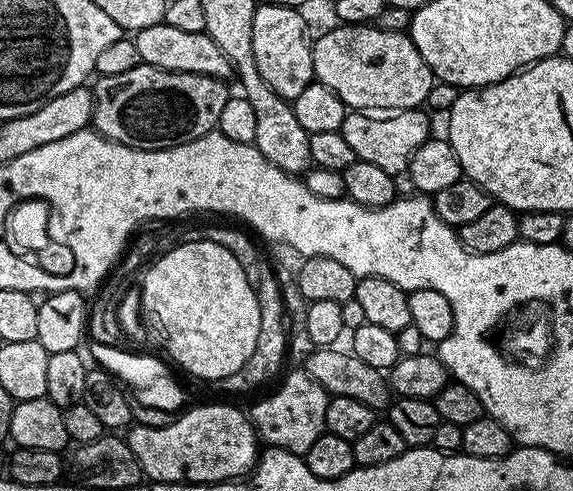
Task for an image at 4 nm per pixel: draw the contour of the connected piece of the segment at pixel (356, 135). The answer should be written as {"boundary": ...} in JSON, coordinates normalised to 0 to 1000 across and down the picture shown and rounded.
{"boundary":[[[702,220],[677,232],[616,224],[599,240],[595,271],[599,281],[606,281],[606,291],[613,305],[620,305],[627,326],[647,330],[691,360],[712,344],[724,305],[731,305],[731,297],[738,297],[738,289],[750,283],[749,244],[738,230],[735,220]]]}

